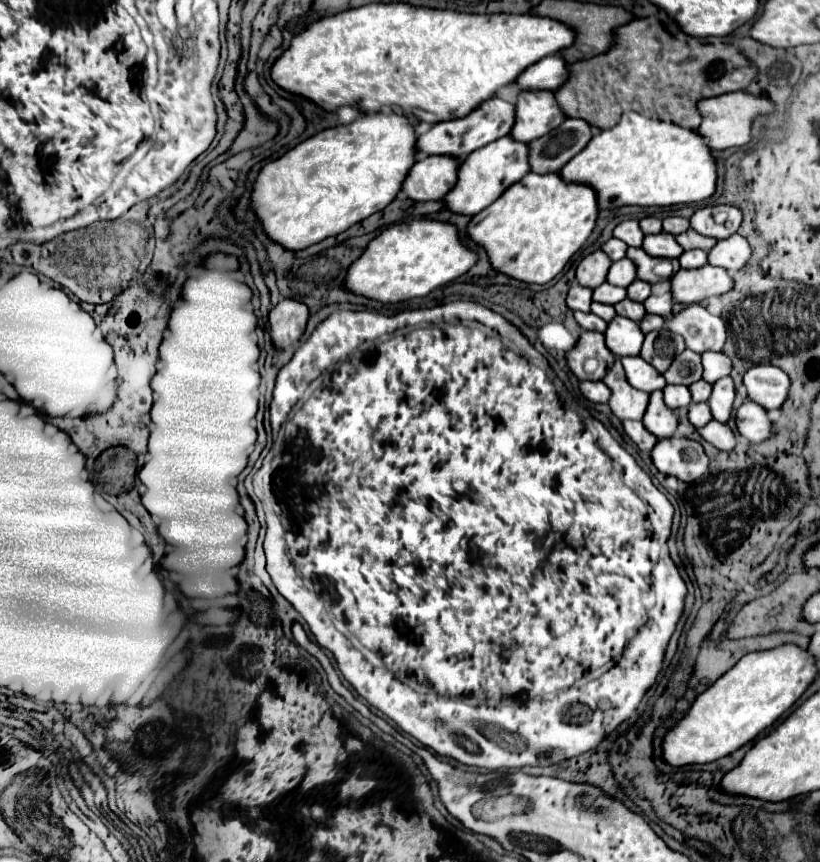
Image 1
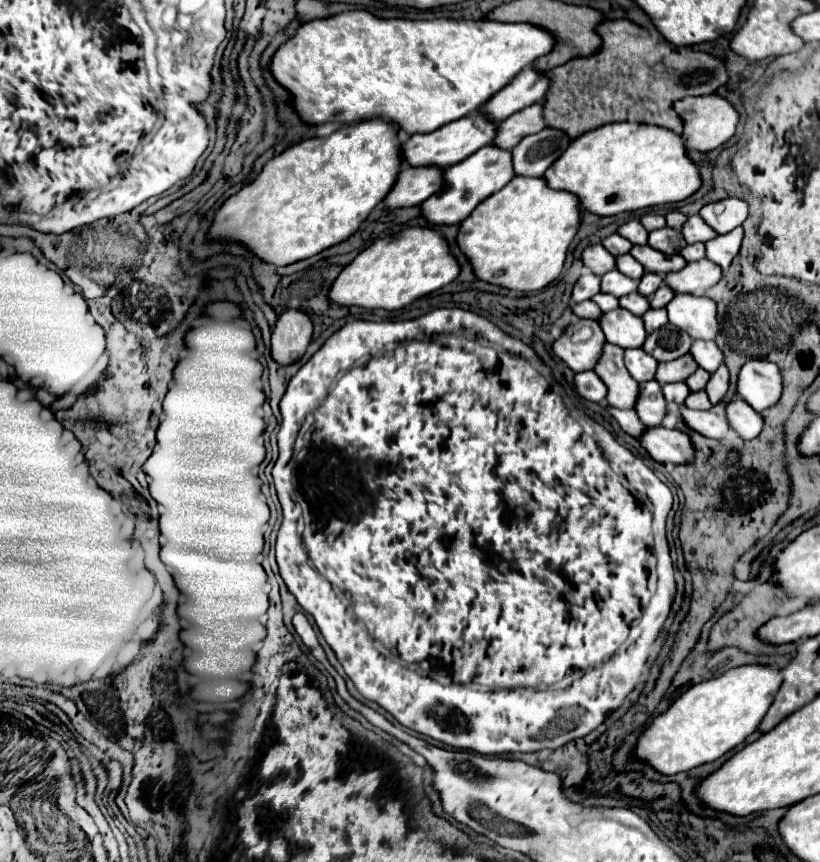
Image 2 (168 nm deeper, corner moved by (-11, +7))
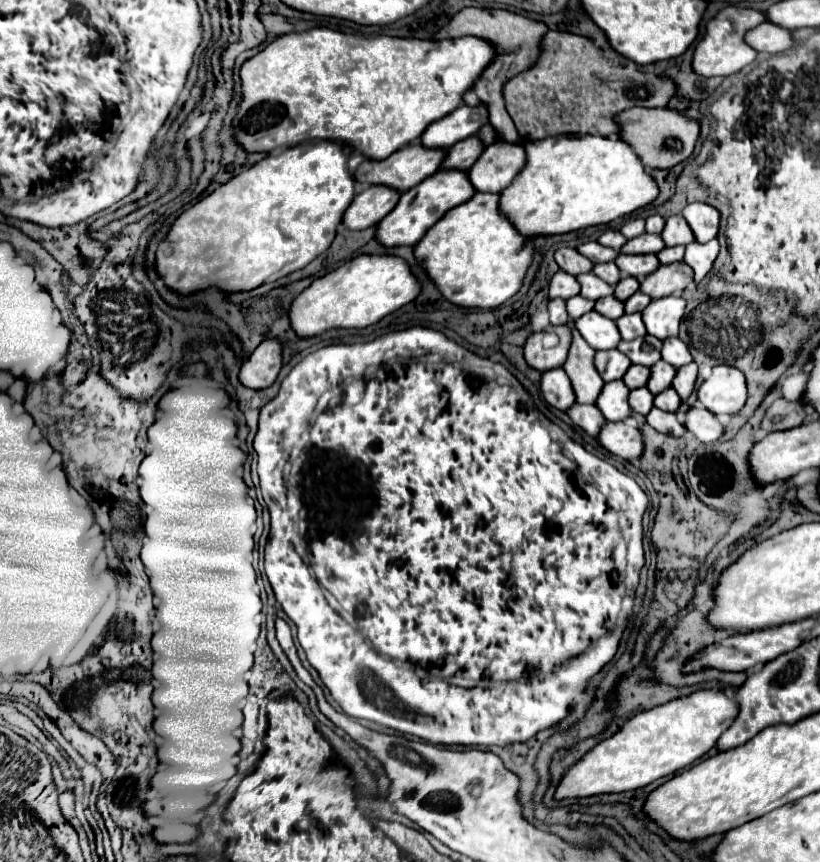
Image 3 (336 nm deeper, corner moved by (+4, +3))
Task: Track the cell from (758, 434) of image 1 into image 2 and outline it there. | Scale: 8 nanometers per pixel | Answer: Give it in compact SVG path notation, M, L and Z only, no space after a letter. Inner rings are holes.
M736 396L726 404L726 420L742 440L756 438L764 426L762 416L756 414L756 410L752 410L746 402L742 402Z

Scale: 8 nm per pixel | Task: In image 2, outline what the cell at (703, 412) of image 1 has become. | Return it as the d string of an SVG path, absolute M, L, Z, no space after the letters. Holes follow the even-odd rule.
M704 390L692 392L692 394L684 400L684 404L686 404L688 408L692 408L692 410L710 410L710 408L712 408L712 404L708 402L708 396L704 394Z

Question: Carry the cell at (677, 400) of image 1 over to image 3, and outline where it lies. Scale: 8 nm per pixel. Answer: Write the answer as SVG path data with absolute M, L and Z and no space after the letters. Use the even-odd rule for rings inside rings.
M637 388L637 390L633 390L631 394L629 394L629 404L631 404L631 408L635 410L635 412L639 412L639 414L649 414L649 410L653 408L653 394L649 394L649 390L645 390L645 388Z

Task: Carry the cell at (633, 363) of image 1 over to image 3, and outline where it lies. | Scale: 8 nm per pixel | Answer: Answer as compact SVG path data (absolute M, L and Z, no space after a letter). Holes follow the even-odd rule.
M601 350L595 356L595 366L601 378L605 378L605 382L611 382L611 380L621 380L631 364L629 358L625 358L625 354L621 354L619 350Z

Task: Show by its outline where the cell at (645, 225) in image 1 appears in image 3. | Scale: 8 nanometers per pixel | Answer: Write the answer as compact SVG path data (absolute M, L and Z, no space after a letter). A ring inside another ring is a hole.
M635 218L635 220L621 226L621 234L625 238L635 238L635 236L641 236L643 232L645 232L645 220L643 218Z

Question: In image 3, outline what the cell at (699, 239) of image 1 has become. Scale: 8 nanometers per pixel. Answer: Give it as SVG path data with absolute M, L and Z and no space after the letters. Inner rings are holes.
M681 214L667 218L667 224L665 224L663 232L661 232L661 238L663 238L665 246L677 246L677 244L695 242L691 228L689 228L689 224L685 222L685 218Z

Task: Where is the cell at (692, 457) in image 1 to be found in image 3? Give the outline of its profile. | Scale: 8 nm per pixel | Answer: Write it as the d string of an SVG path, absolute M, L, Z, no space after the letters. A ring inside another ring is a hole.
M607 422L601 428L599 442L613 454L625 460L639 460L645 450L643 434L635 426L627 426L623 422Z

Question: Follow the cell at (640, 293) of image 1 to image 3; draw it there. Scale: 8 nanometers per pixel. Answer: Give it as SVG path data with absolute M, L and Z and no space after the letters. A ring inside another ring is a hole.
M627 276L627 278L621 278L621 282L615 286L615 296L625 302L625 300L627 300L629 296L633 296L637 290L639 290L639 280Z

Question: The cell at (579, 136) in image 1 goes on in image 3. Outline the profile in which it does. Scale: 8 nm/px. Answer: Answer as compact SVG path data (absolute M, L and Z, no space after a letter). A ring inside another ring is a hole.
M497 140L471 166L469 178L477 192L501 192L515 180L525 162L527 154L521 144Z

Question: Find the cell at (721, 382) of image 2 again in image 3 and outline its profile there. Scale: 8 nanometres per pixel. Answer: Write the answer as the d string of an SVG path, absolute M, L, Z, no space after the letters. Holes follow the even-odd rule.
M691 362L683 368L677 370L677 376L673 380L673 388L677 390L677 394L681 394L683 400L687 400L691 396L691 392L697 386L697 364Z

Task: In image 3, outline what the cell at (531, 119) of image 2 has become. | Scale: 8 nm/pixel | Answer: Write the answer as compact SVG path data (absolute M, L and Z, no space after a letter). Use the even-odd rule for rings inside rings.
M469 136L469 138L457 142L455 146L451 146L441 168L469 170L473 166L473 162L477 162L477 158L483 154L483 150L485 150L483 140L479 136Z

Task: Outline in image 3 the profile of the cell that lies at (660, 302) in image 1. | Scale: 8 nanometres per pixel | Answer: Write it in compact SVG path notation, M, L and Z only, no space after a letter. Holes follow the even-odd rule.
M635 292L629 300L625 300L625 312L627 314L633 314L633 312L641 312L645 310L645 306L651 302L651 298L647 294L641 294L641 292Z

